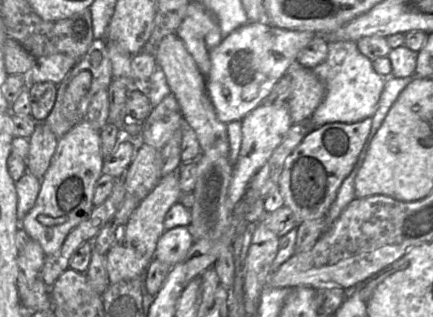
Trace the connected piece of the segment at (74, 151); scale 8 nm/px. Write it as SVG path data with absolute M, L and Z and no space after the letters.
M87 119L59 138L50 165L41 179L35 205L20 223L30 238L39 242L46 256L56 253L70 231L91 214L94 187L103 174L104 160L100 131Z

